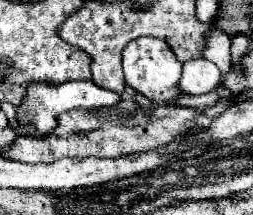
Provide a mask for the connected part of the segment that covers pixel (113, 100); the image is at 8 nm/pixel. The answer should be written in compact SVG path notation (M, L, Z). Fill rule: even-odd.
M70 80L70 82L62 82L58 86L52 86L52 84L46 84L46 82L34 82L28 88L28 98L22 100L24 106L20 110L16 110L16 120L22 126L34 124L38 128L38 132L50 132L50 130L54 130L56 116L60 112L68 112L68 110L74 110L74 108L88 108L88 102L92 102L90 110L106 108L106 106L118 104L120 94L98 88L92 80Z

